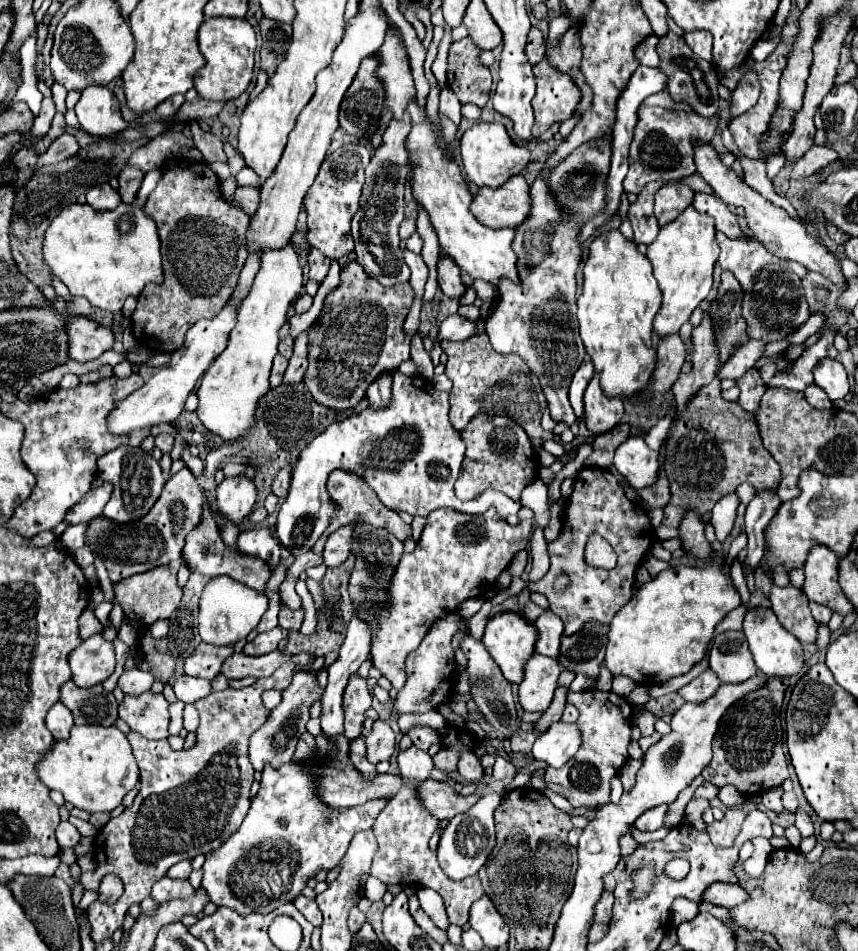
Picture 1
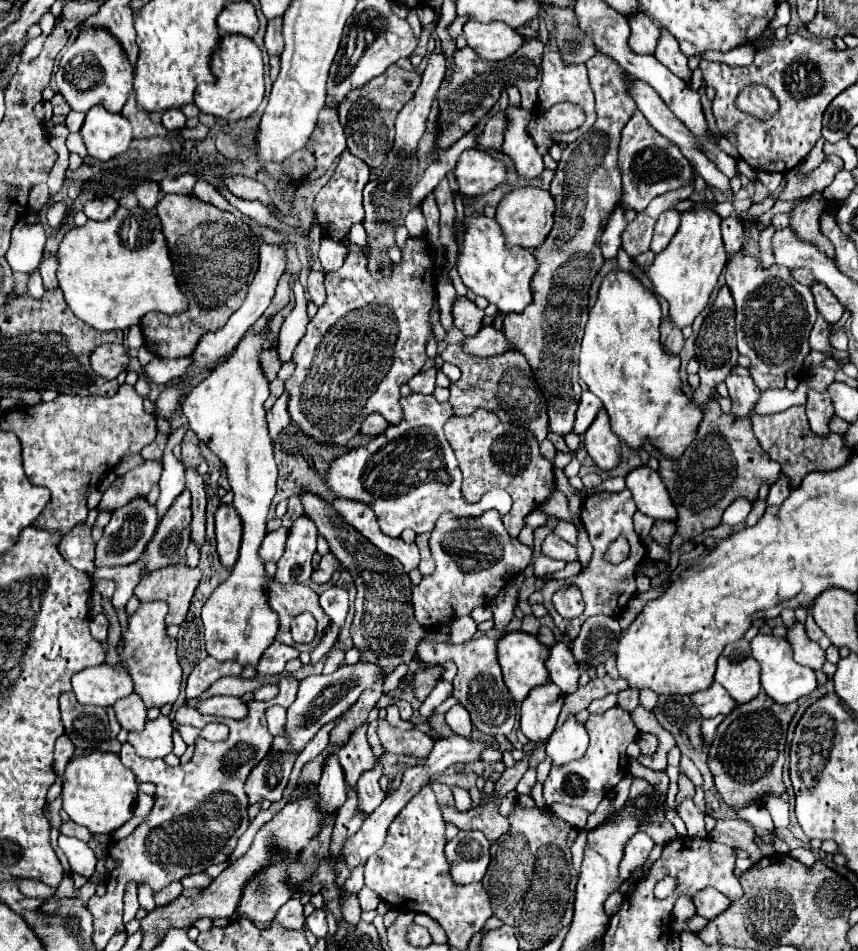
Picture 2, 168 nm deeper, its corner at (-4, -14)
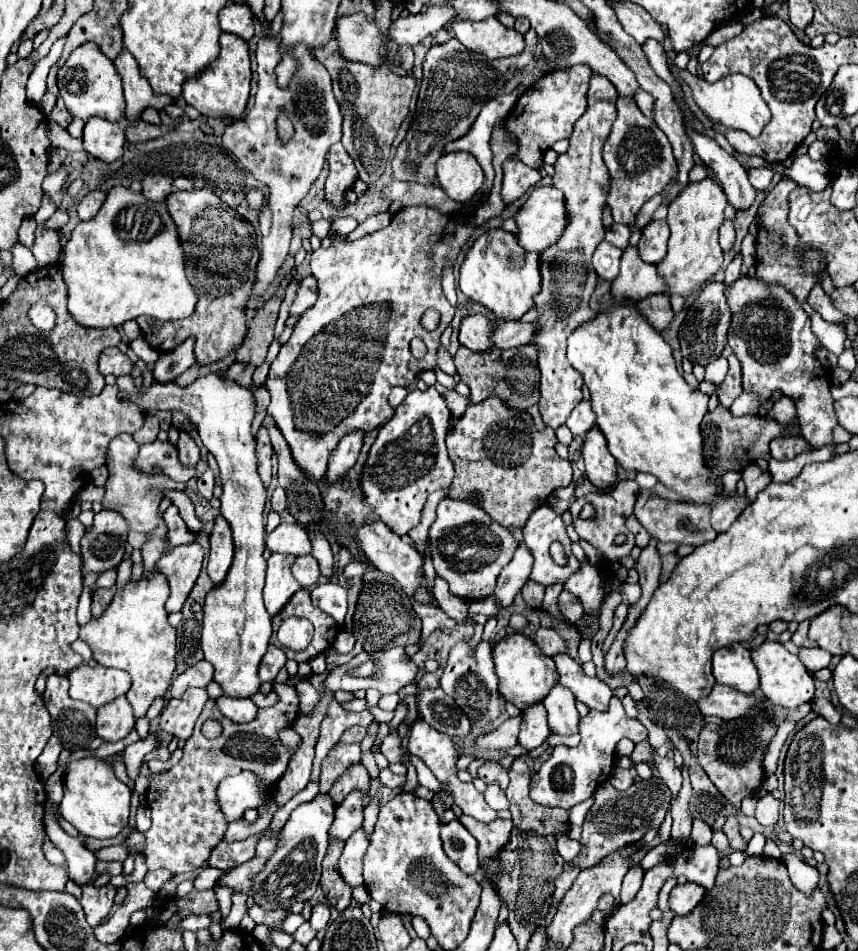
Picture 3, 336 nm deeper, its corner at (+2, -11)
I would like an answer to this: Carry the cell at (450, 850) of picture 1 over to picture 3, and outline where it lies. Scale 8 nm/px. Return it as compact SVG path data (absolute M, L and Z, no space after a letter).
M454 819L442 825L442 843L446 855L468 875L474 875L478 869L478 845L476 839L464 829L464 825Z

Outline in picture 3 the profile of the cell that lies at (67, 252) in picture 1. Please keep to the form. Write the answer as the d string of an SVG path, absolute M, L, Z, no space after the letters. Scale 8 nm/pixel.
M124 185L112 187L96 219L78 223L62 251L64 261L60 267L68 285L68 311L76 323L84 327L120 327L122 323L140 315L148 315L160 321L176 321L190 317L196 309L198 295L184 271L186 255L178 237L178 227L170 217L166 203L154 203L146 199L142 191L134 193Z

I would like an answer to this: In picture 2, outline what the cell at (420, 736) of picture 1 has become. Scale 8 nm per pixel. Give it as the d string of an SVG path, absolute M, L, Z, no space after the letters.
M384 712L378 716L378 738L386 752L406 754L416 760L426 760L434 748L434 740L428 734L424 734L420 730L404 732L404 730L392 726L386 720Z

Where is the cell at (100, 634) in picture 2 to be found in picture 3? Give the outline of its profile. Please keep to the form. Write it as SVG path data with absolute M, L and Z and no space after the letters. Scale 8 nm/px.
M116 585L110 589L96 589L92 593L92 617L100 617L100 613L108 607L108 603L112 601L116 593Z

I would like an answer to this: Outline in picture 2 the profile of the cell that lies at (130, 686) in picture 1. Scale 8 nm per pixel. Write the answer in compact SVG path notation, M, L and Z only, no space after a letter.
M132 692L130 696L118 700L114 704L114 710L116 710L120 726L126 728L128 732L144 728L144 724L146 724L146 706L144 706L144 702L138 694Z

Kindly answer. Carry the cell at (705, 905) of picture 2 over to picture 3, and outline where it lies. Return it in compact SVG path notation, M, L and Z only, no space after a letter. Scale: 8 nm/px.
M684 883L684 885L676 885L670 891L668 905L676 915L686 915L700 903L702 897L704 897L704 889L700 885Z

